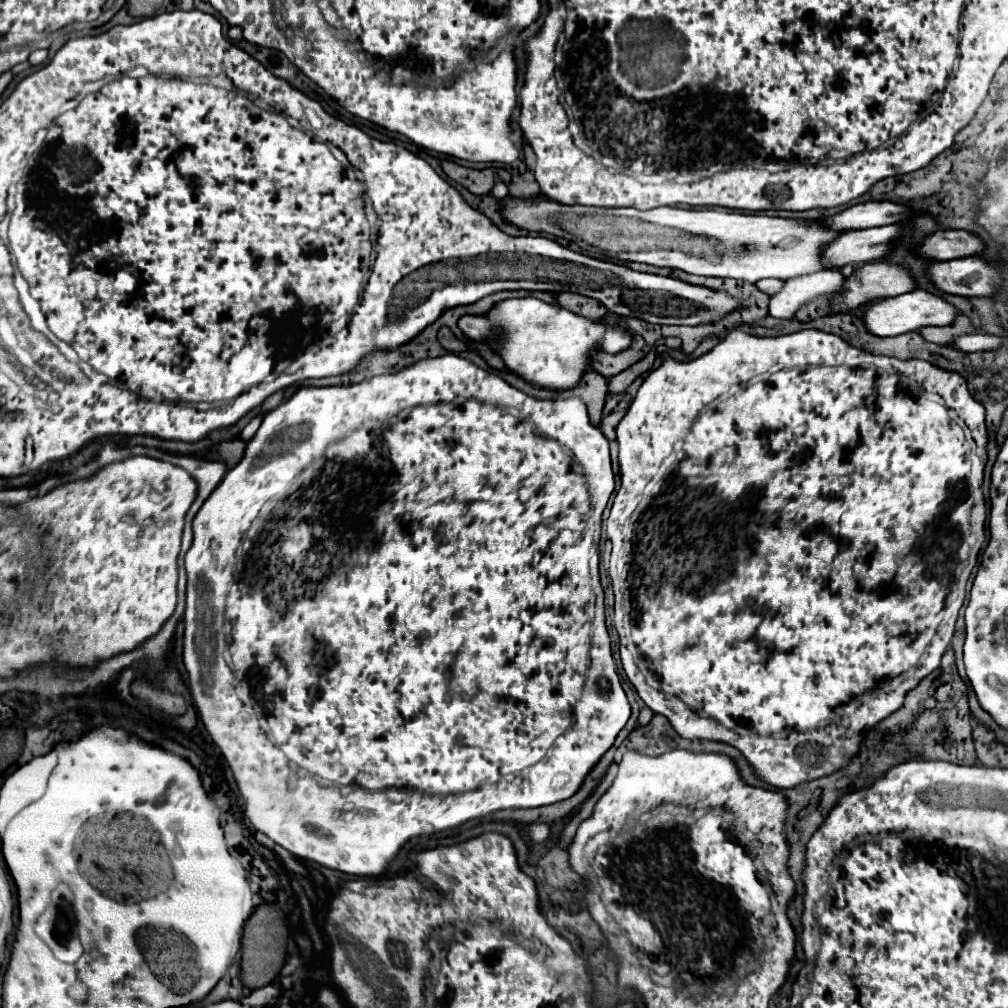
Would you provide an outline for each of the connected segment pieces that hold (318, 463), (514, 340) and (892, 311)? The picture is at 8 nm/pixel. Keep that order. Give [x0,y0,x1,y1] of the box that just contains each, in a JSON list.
[[182,354,630,876],[458,296,634,390],[862,288,960,336]]

